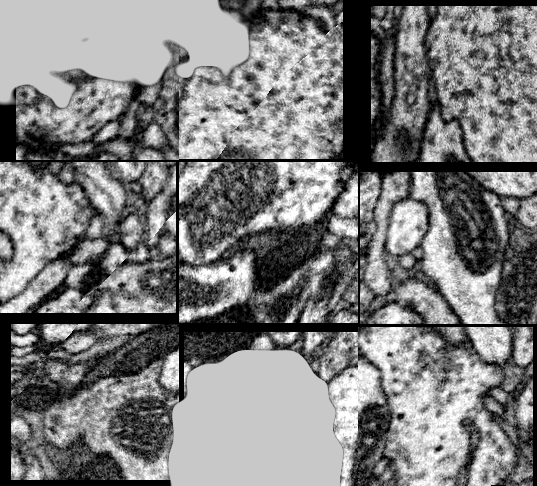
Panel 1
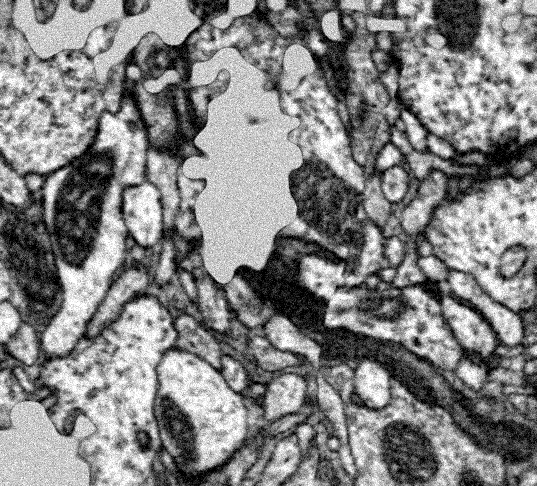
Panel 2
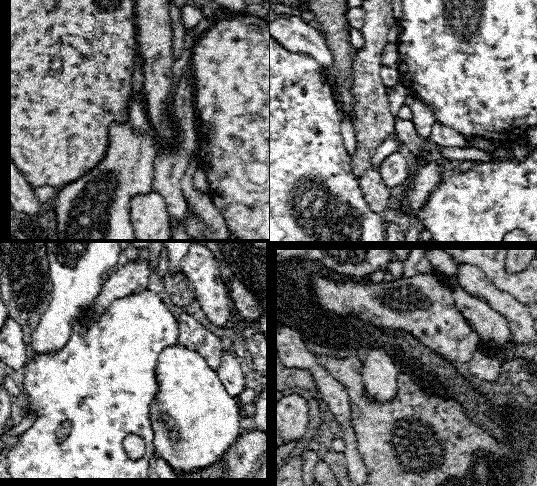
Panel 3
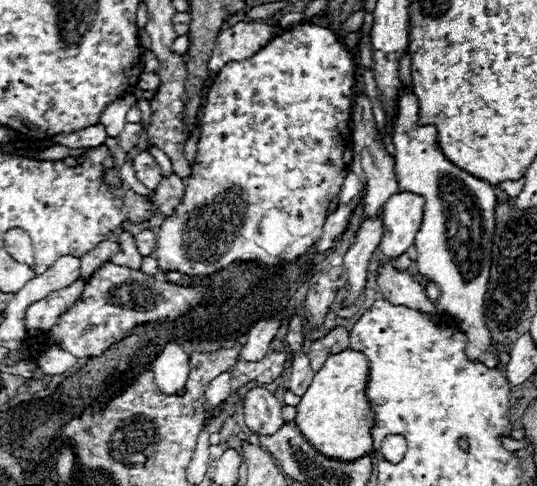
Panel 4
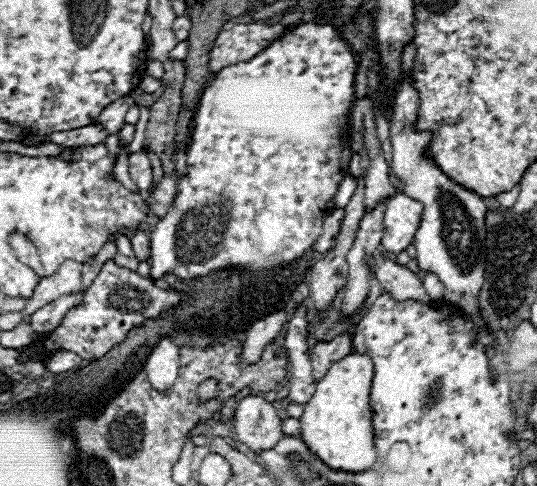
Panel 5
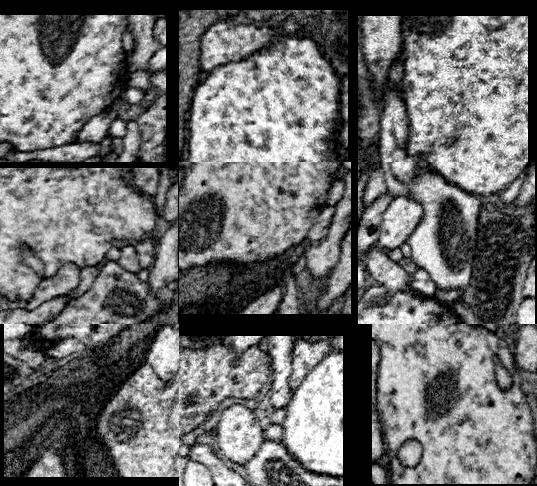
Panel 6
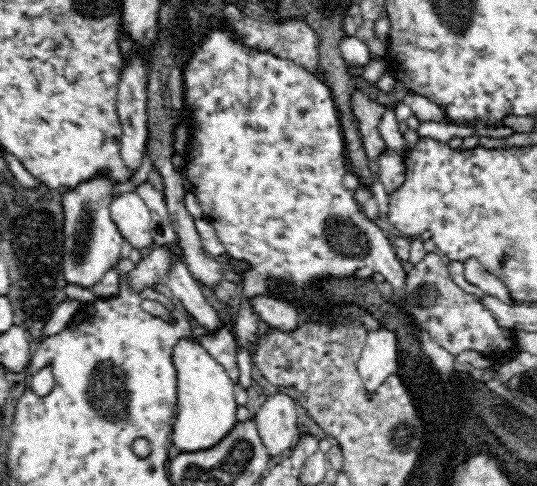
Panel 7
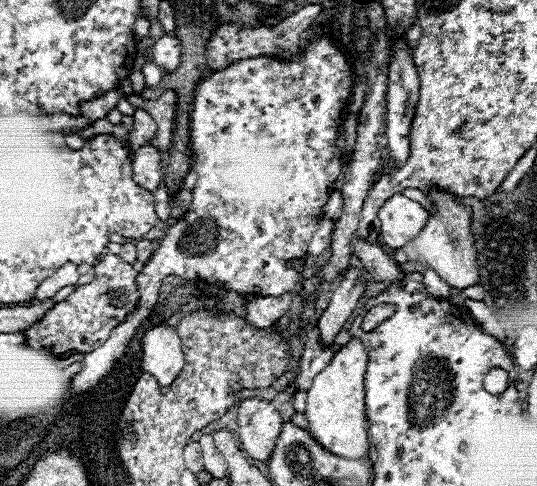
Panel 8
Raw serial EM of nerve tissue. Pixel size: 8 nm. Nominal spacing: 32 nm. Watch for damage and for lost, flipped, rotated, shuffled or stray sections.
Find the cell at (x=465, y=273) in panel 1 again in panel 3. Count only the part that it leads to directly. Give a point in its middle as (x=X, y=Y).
(x=92, y=214)

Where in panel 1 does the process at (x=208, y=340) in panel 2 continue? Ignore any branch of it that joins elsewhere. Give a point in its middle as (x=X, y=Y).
(x=349, y=349)

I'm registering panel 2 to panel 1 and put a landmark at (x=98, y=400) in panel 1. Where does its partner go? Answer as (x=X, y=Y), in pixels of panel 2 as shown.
(x=449, y=435)

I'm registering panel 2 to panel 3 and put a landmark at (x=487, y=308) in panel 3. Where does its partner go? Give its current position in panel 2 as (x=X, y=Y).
(x=478, y=317)

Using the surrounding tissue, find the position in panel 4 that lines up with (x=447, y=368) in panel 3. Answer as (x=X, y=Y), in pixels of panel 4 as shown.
(x=97, y=362)

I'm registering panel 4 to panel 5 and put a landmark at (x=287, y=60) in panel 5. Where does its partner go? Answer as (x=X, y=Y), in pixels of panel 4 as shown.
(x=287, y=62)

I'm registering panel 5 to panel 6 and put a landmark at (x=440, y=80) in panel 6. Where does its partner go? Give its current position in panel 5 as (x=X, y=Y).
(x=447, y=59)

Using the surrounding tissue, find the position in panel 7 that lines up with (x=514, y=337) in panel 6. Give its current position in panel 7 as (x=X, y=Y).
(x=31, y=340)

